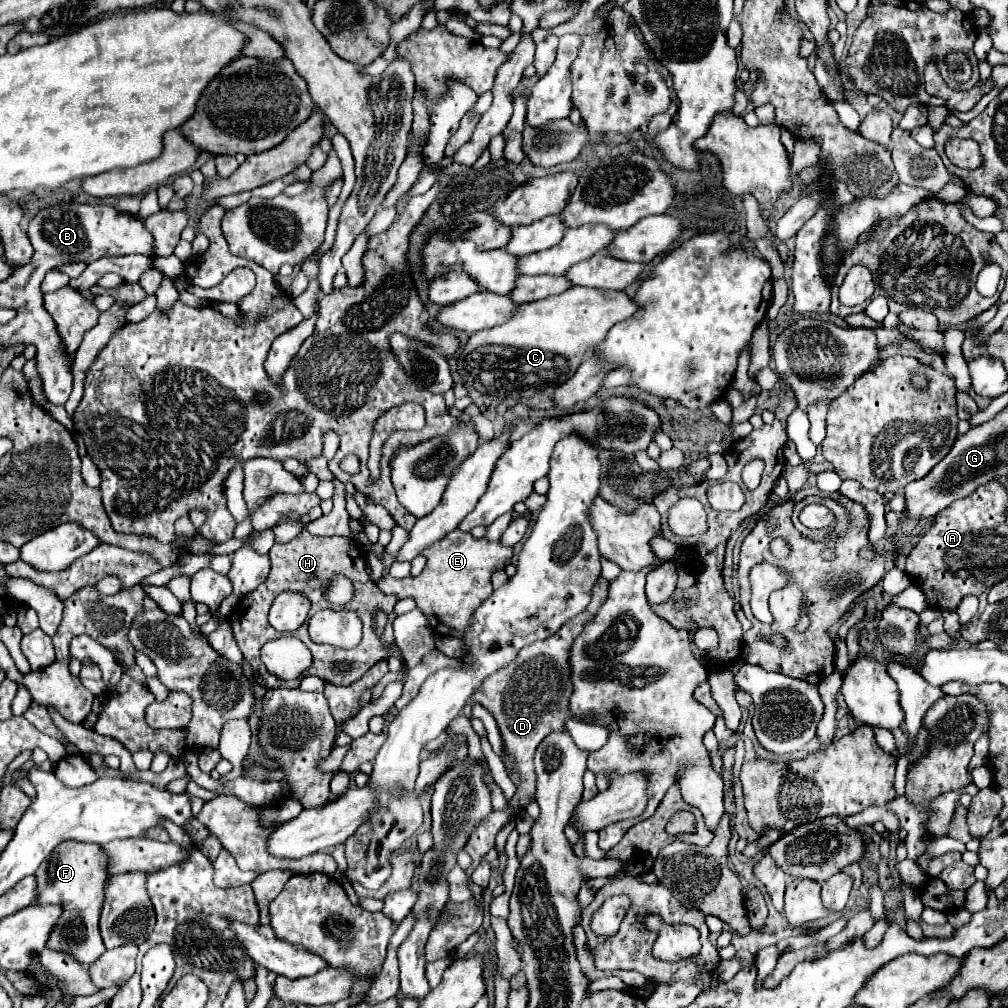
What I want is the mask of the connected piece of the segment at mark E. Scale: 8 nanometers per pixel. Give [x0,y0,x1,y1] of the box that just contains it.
[376,526,512,636]

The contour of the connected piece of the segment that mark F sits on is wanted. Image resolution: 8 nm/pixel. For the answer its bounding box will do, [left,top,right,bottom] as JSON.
[36,840,106,964]

